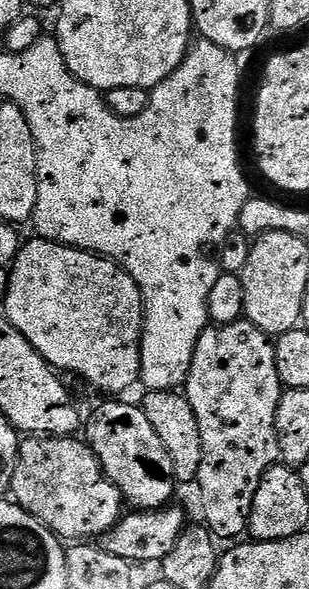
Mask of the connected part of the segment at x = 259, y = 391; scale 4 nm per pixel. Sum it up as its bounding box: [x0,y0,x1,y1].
[182,320,282,540]

